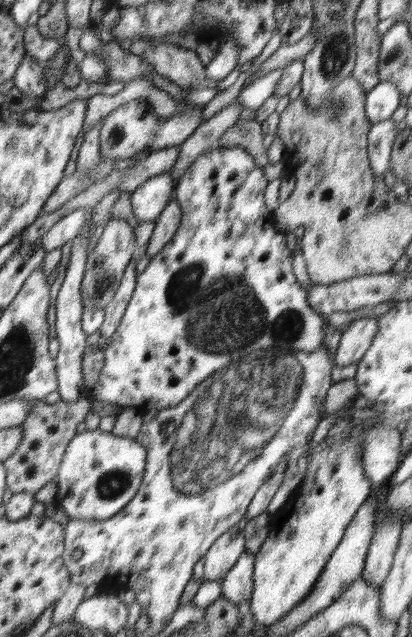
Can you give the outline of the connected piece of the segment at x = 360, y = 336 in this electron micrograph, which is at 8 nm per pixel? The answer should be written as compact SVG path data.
M367 316L353 320L343 331L333 360L334 366L358 363L374 341L379 316Z

